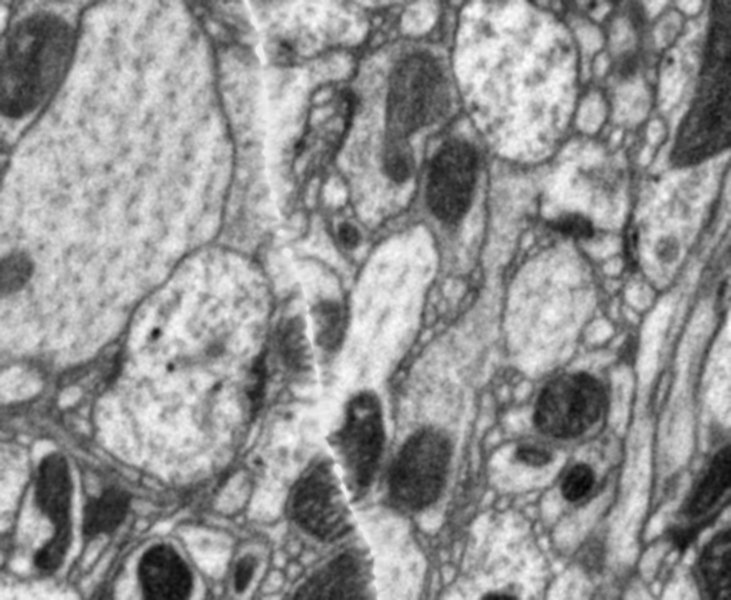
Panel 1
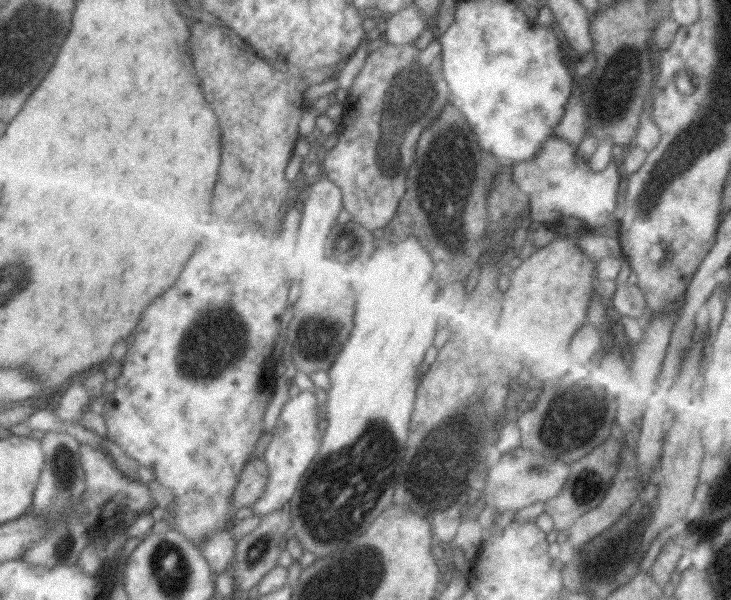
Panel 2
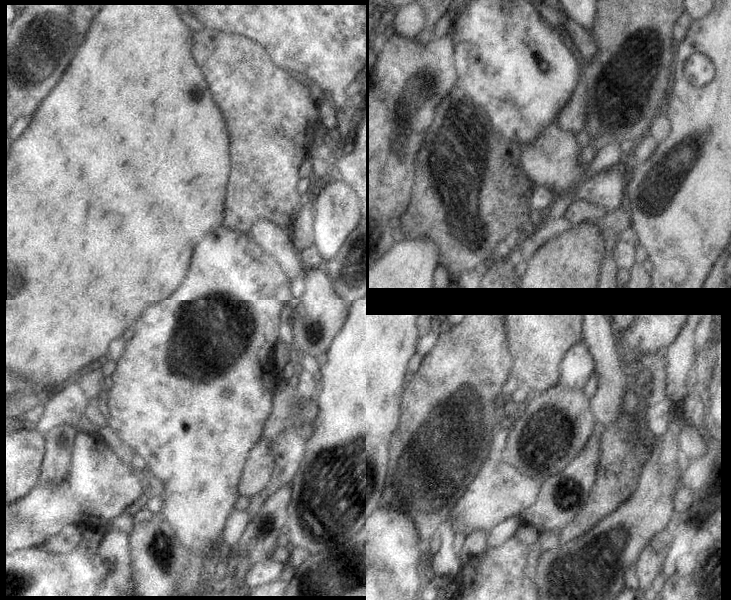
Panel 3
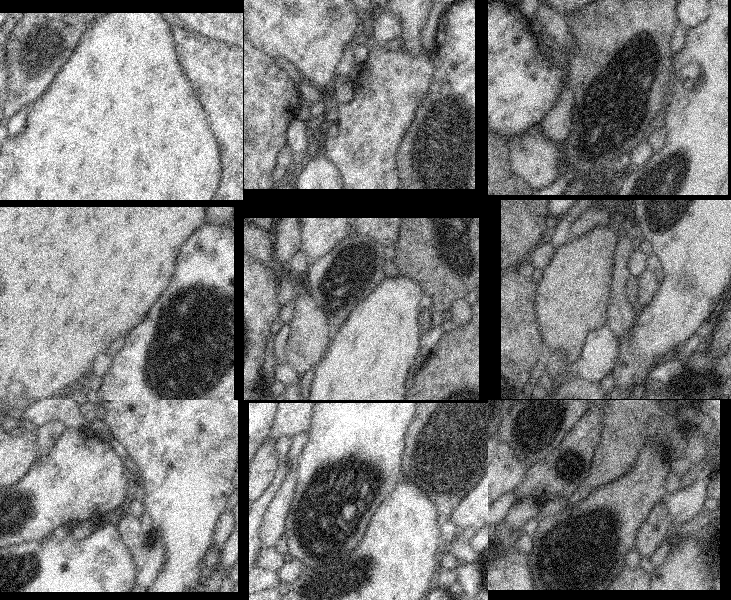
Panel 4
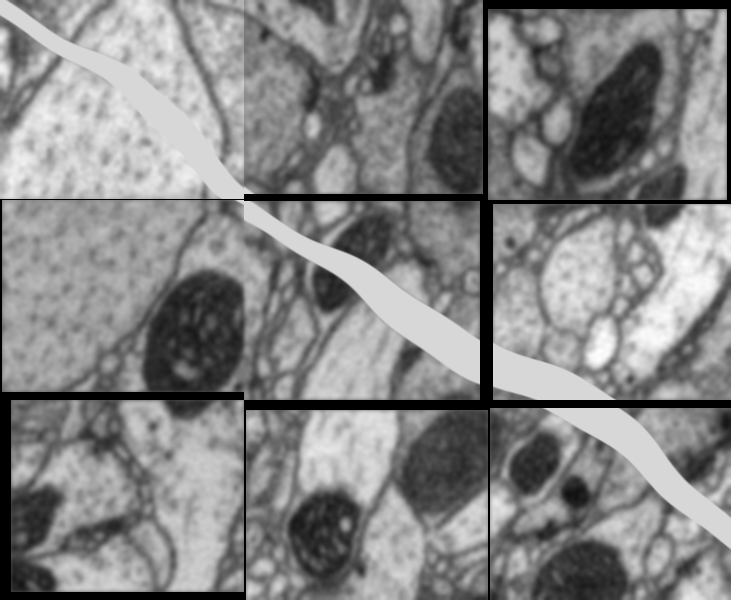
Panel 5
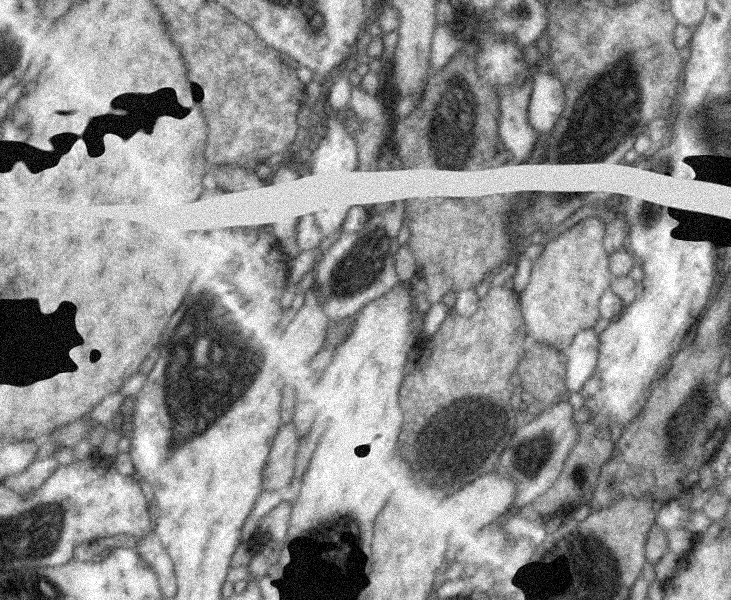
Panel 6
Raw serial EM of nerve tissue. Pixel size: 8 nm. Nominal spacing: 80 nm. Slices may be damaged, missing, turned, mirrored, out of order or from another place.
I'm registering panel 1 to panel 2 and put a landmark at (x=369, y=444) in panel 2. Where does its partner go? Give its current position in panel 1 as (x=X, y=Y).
(x=358, y=434)

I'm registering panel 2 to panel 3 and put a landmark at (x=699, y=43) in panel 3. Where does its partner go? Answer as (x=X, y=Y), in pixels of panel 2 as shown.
(x=687, y=53)

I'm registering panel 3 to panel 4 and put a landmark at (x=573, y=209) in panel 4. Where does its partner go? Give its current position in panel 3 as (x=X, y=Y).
(x=562, y=197)

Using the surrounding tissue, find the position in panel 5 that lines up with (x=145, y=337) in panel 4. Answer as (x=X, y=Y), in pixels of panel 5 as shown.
(x=146, y=336)

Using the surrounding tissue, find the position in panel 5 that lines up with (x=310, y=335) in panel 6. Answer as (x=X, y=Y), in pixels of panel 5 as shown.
(x=297, y=341)

